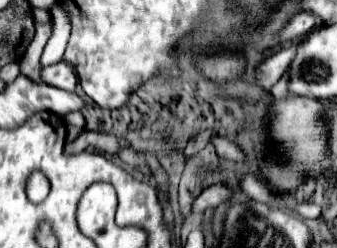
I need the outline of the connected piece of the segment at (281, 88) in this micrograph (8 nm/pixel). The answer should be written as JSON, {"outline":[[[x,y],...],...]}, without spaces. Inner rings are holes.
{"outline":[[[288,72],[270,88],[270,92],[272,92],[272,96],[276,96],[278,100],[282,100],[282,98],[288,96]]]}

